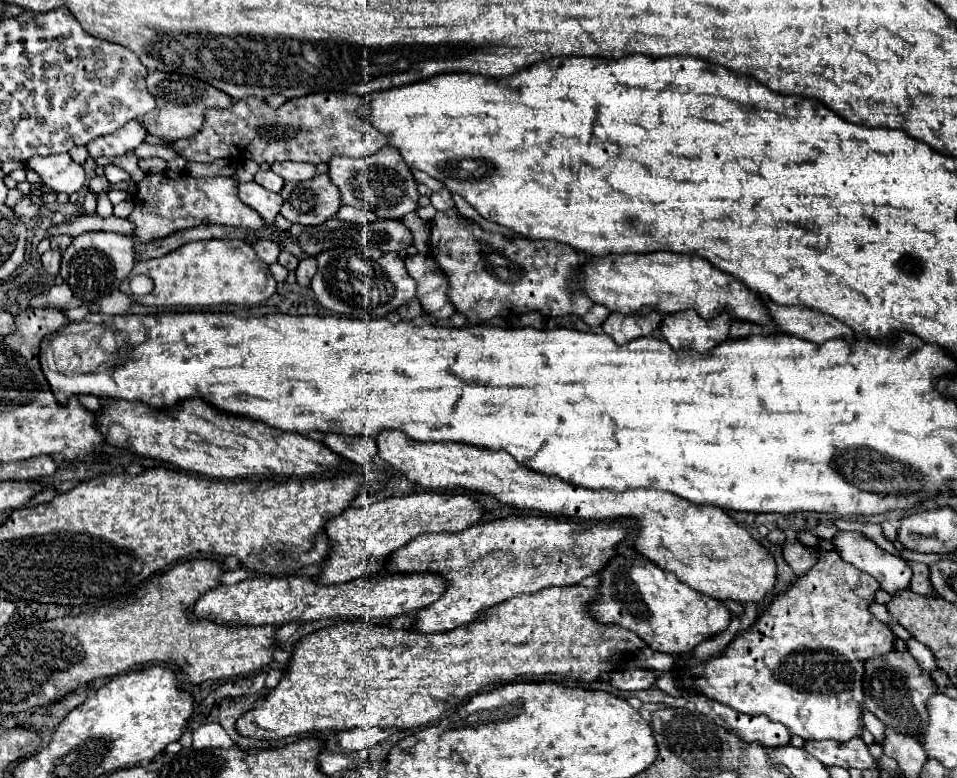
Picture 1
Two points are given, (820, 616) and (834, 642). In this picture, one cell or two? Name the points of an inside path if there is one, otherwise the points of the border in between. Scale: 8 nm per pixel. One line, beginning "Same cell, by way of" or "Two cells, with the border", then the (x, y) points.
Same cell, by way of (833, 638)

